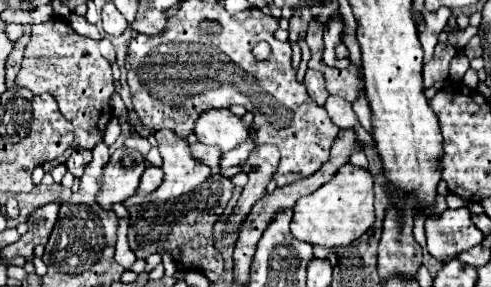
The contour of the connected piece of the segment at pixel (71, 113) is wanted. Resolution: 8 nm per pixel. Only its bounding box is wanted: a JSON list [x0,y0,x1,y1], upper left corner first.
[16,16,114,172]

